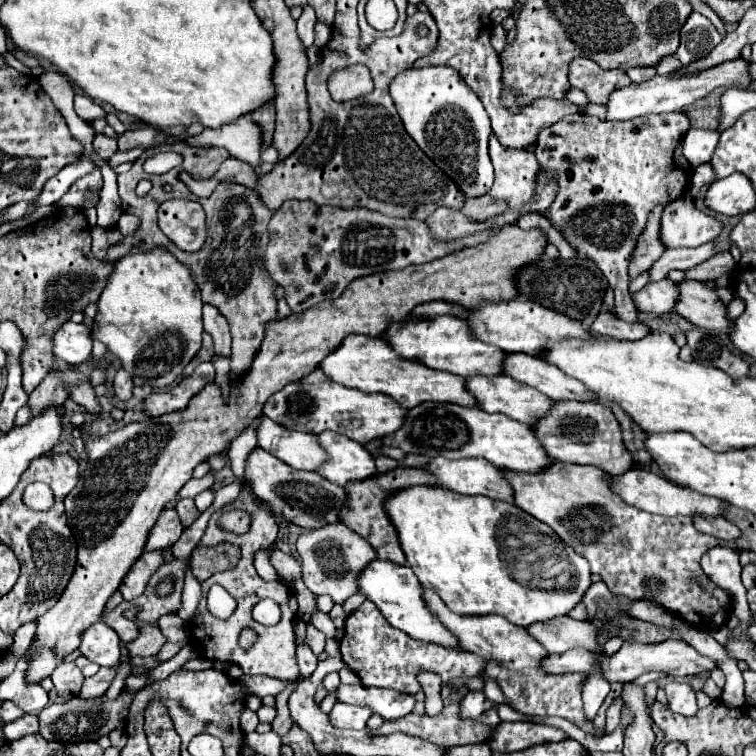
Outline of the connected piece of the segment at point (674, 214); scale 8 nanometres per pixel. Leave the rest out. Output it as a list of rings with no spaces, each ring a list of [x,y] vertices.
[[[685,192],[673,205],[665,207],[661,217],[661,241],[673,247],[699,247],[713,241],[723,231],[723,223],[699,211]]]

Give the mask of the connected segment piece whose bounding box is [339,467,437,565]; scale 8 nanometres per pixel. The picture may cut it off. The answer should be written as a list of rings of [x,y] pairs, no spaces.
[[[397,467],[397,469],[387,471],[387,473],[375,473],[373,477],[363,479],[363,481],[349,481],[345,485],[347,499],[345,499],[345,505],[341,509],[339,521],[343,525],[349,525],[349,529],[359,533],[361,537],[365,537],[371,543],[371,547],[377,551],[379,559],[403,565],[405,555],[401,553],[401,547],[397,545],[397,535],[393,533],[393,525],[389,525],[389,519],[385,517],[383,501],[389,493],[393,493],[397,489],[405,489],[405,487],[413,487],[413,485],[429,485],[429,483],[435,485],[437,479],[431,473],[427,473],[425,469],[413,469],[413,467]]]

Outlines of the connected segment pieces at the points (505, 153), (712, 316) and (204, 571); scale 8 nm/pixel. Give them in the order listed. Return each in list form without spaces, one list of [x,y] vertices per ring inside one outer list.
[[[495,133],[489,137],[489,157],[495,167],[495,183],[487,191],[493,199],[505,201],[511,209],[523,209],[535,197],[539,165],[531,151],[505,147]]]
[[[681,281],[675,313],[707,331],[729,331],[731,321],[725,317],[725,305],[719,301],[715,289],[705,287],[701,281]]]
[[[217,543],[217,545],[197,545],[191,555],[193,575],[199,581],[209,579],[219,571],[233,569],[241,559],[241,549],[231,543]]]

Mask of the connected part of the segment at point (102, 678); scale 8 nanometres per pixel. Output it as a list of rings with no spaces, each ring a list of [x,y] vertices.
[[[119,665],[117,667],[101,667],[93,677],[87,677],[83,681],[79,697],[81,699],[97,699],[97,697],[101,697],[109,689],[109,685],[115,679],[115,675],[119,673],[119,669],[121,669]]]

